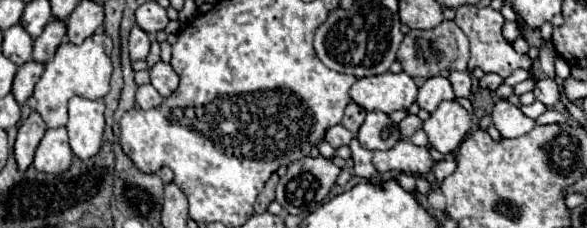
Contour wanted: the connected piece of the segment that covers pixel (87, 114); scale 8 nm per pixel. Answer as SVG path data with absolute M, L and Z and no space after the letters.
M74 97L68 103L66 123L70 149L80 159L90 159L100 151L104 131L104 107L102 101L88 101Z

